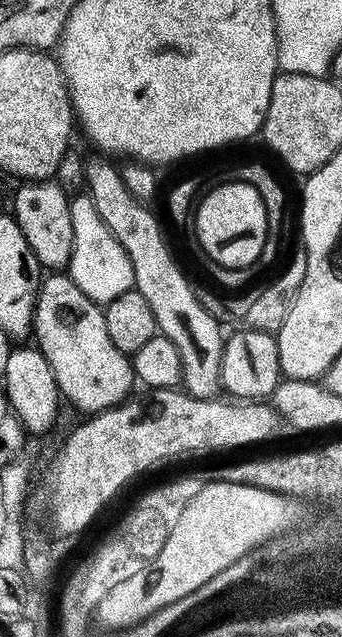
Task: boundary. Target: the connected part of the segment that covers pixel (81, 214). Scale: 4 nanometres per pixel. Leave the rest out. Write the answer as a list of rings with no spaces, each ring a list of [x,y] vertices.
[[[79,194],[71,200],[71,221],[73,222],[73,250],[69,265],[71,281],[94,304],[100,306],[106,306],[113,302],[113,298],[132,291],[135,286],[135,275],[127,251],[120,246],[119,239],[103,225],[101,214],[97,214],[90,195]]]

